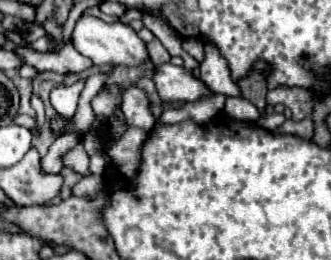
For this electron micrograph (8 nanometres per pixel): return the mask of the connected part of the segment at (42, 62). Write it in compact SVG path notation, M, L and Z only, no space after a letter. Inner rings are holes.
M66 43L58 53L38 53L32 47L22 47L16 51L24 57L24 61L38 71L54 71L54 73L80 73L90 69L94 63L80 55L72 43Z

